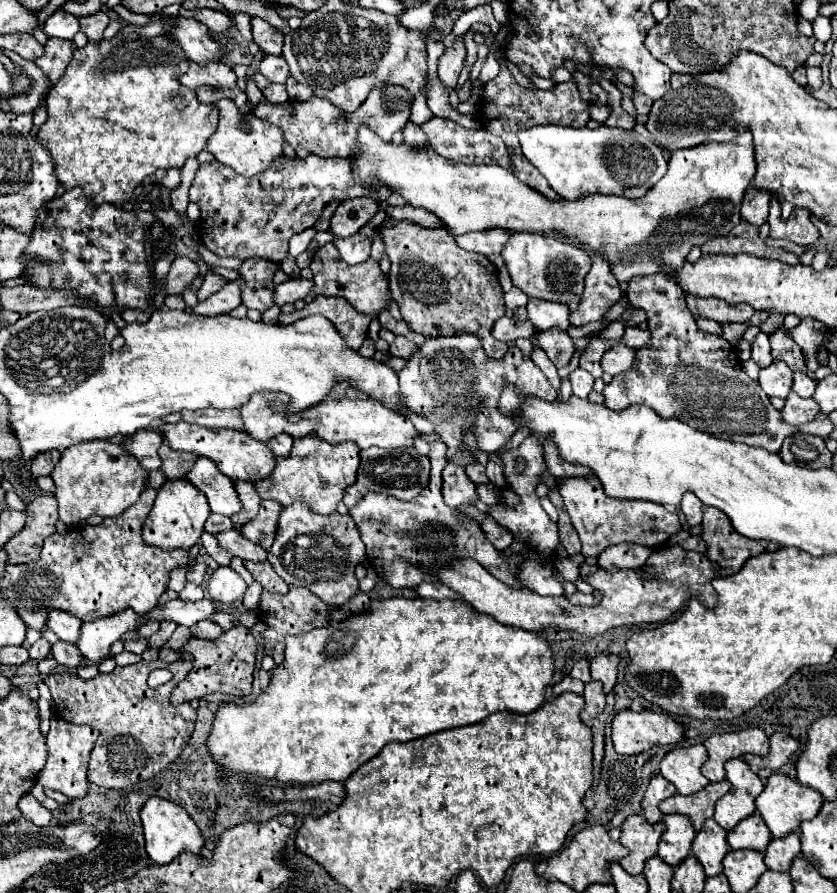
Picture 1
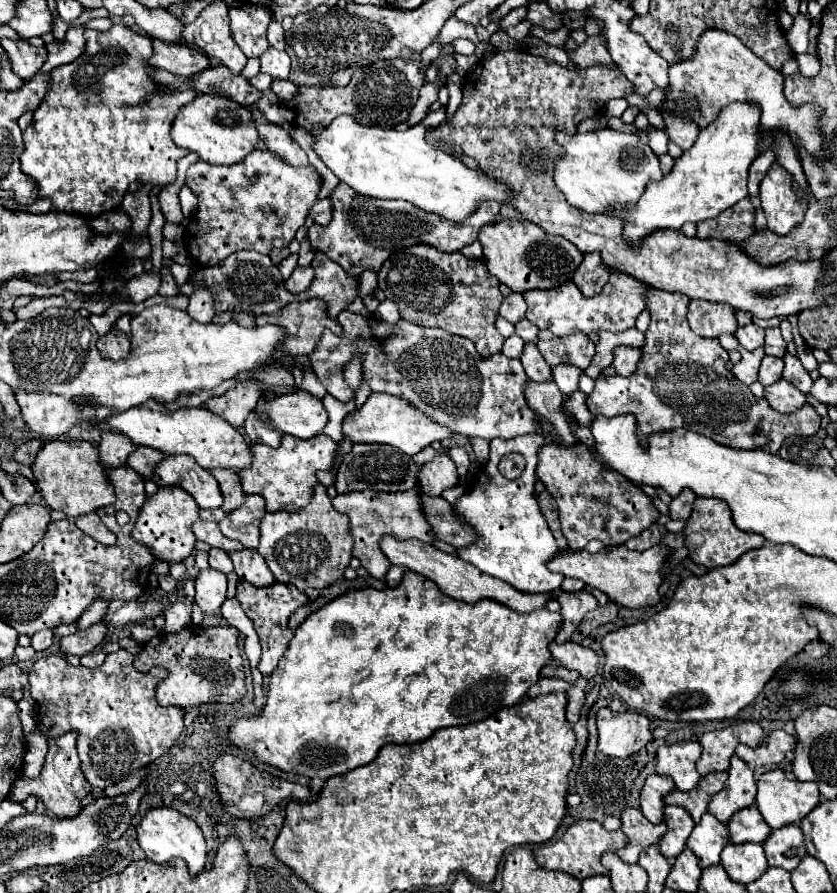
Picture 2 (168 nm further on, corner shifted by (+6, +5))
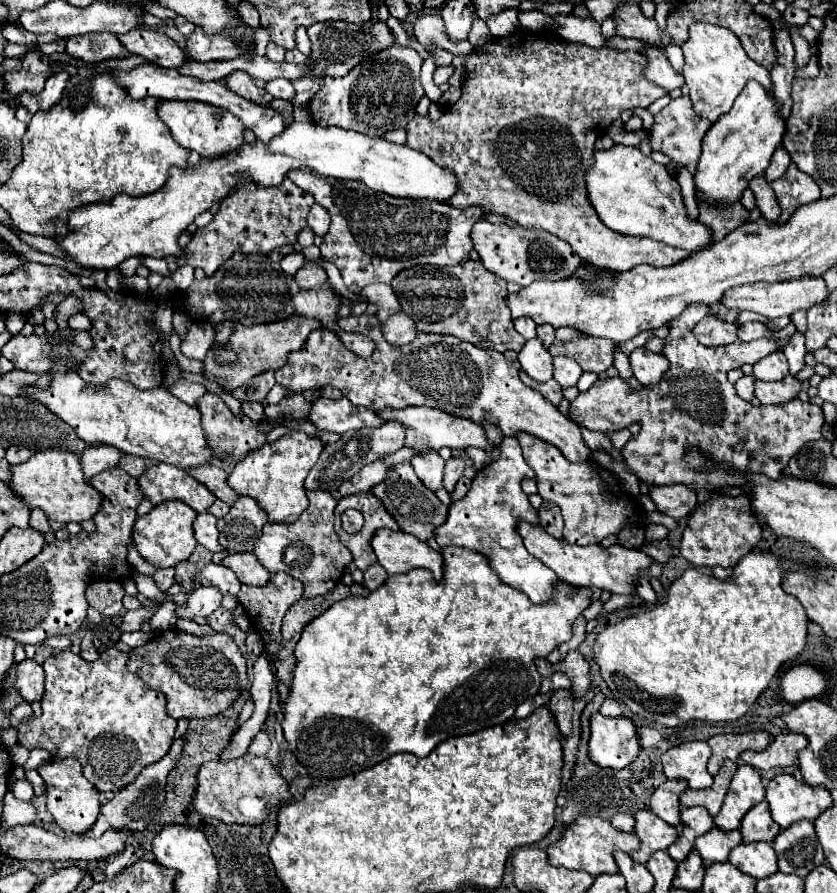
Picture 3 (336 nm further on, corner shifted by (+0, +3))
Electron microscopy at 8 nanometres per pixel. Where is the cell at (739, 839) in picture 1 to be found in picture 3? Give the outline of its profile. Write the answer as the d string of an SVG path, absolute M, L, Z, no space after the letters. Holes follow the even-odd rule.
M760 801L746 813L740 825L740 833L744 837L744 843L774 841L774 837L780 833L780 827L770 817L770 809L766 801Z

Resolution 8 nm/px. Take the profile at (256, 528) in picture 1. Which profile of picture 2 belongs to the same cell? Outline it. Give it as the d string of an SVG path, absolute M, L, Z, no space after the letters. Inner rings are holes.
M248 495L246 503L238 507L238 511L232 511L222 519L220 531L230 537L240 541L246 549L256 549L258 539L260 539L260 521L266 513L266 503L260 495Z

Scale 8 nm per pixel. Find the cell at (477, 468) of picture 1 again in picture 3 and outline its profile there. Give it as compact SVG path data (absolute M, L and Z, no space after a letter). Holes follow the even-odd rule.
M452 457L452 459L446 461L446 471L444 471L444 489L446 489L448 493L454 491L458 479L462 477L462 473L464 473L464 459L460 459L460 457Z

